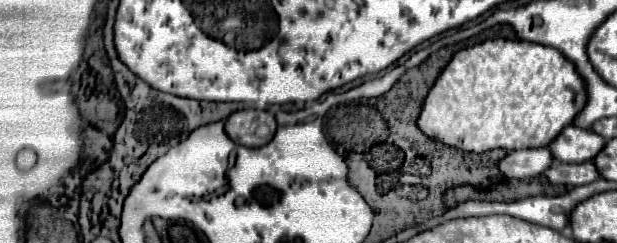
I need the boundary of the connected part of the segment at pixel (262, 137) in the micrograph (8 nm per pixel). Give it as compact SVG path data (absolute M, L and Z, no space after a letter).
M237 110L225 120L225 132L235 144L263 146L275 136L275 116L269 110Z

